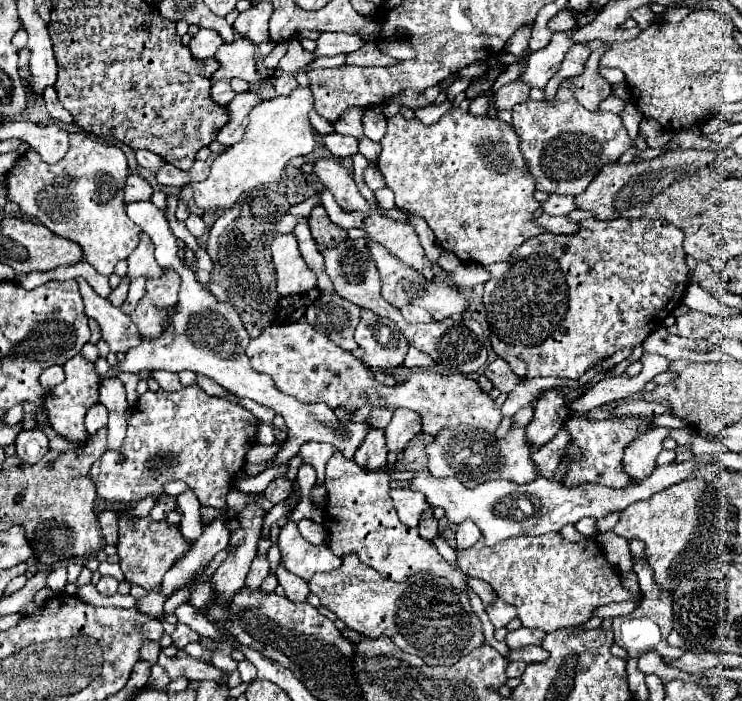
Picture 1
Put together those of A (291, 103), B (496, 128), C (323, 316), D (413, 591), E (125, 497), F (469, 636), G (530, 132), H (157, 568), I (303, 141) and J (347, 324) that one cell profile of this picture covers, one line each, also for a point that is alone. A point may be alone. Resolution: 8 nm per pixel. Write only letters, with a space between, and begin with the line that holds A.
A I
B
C J
D F
E
G
H

